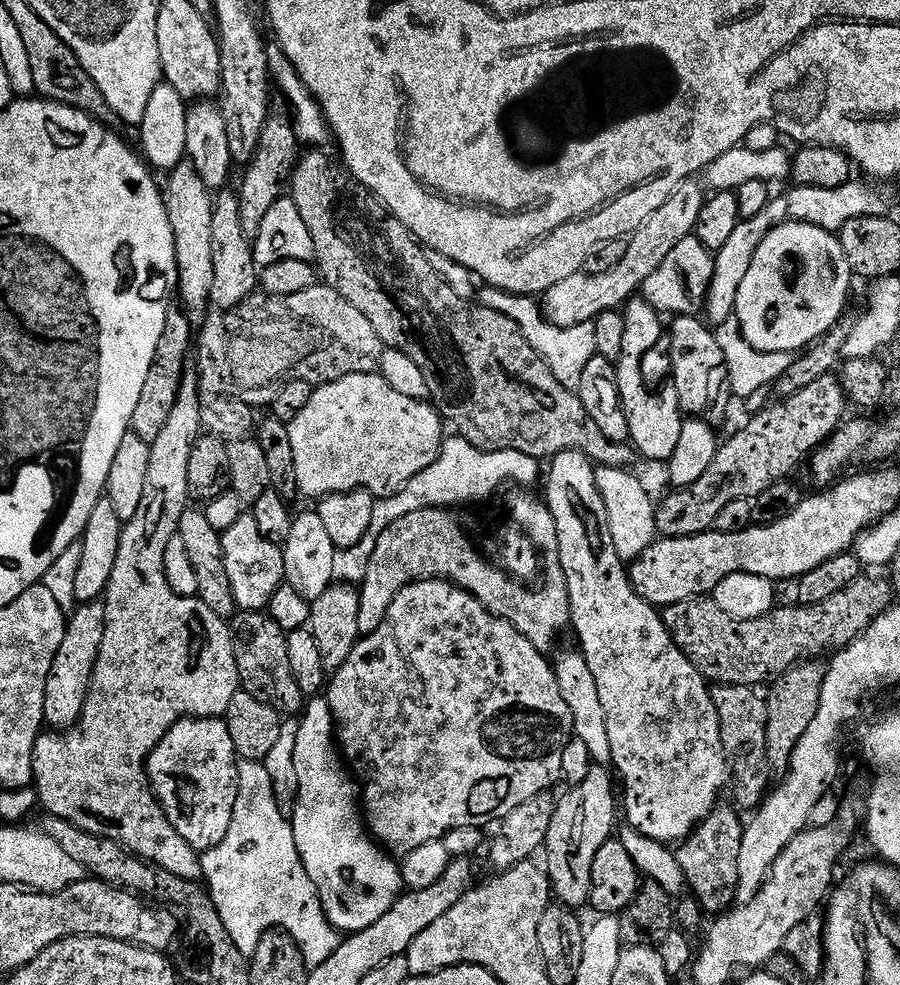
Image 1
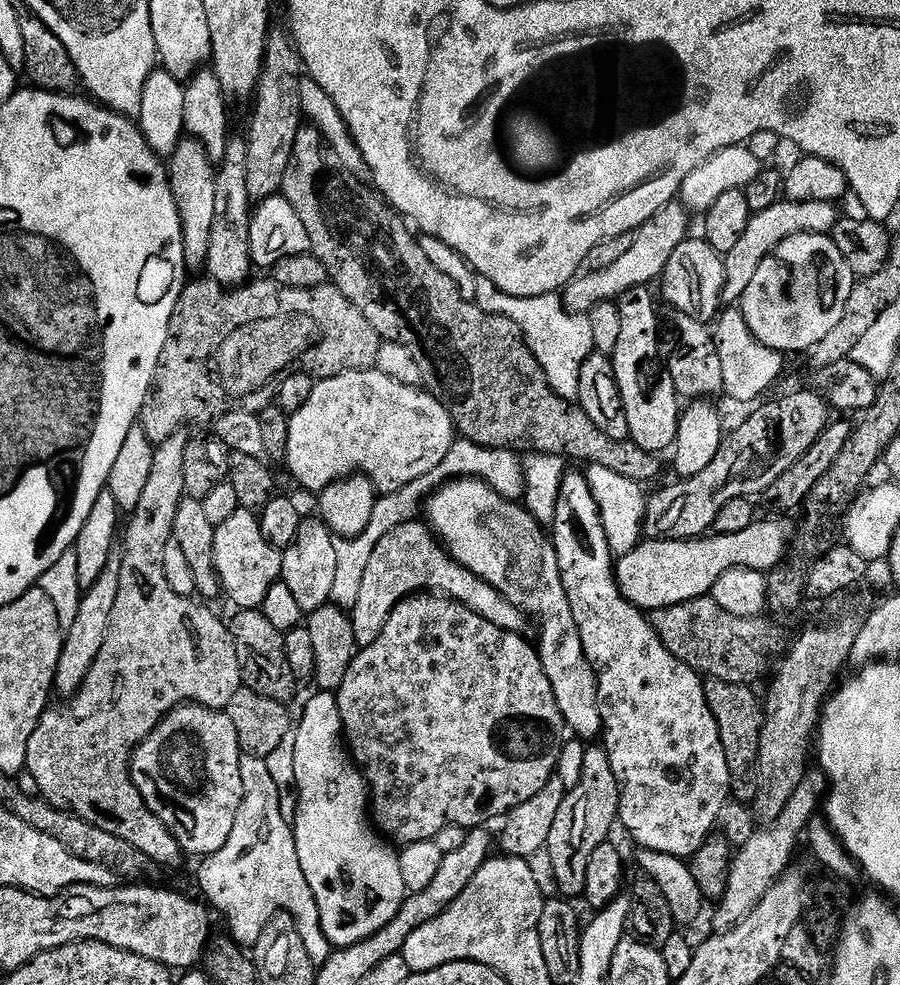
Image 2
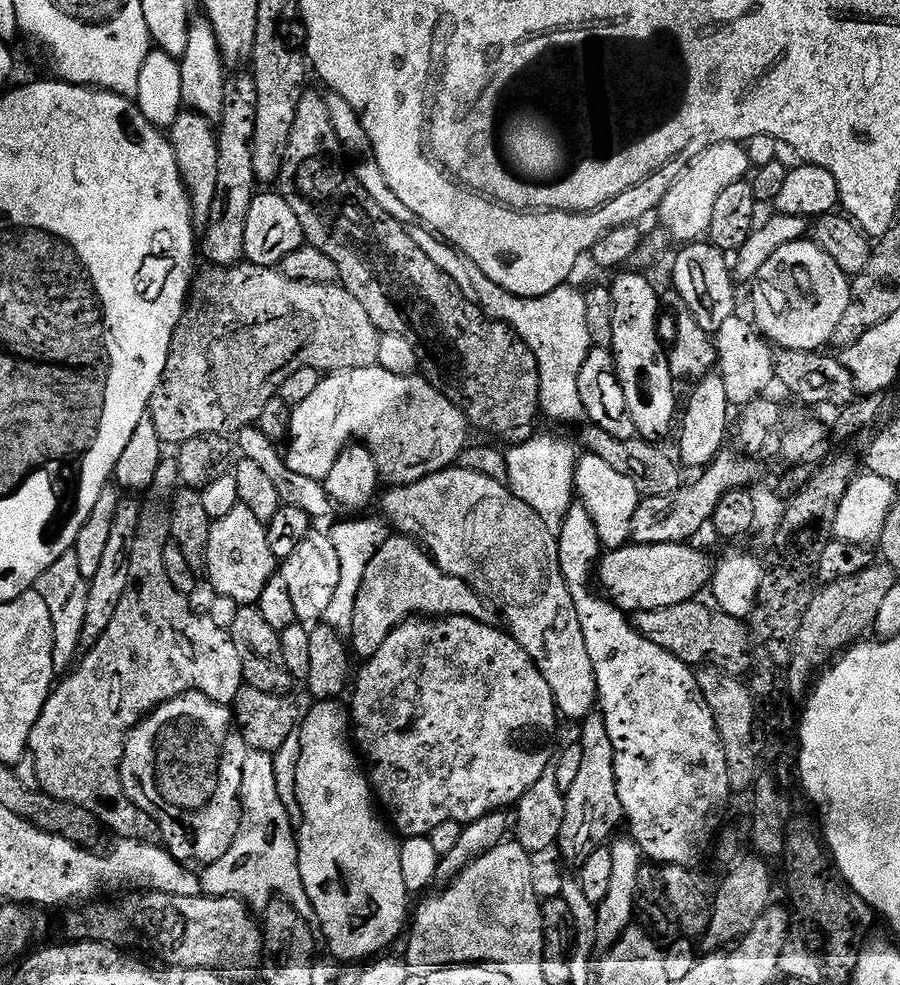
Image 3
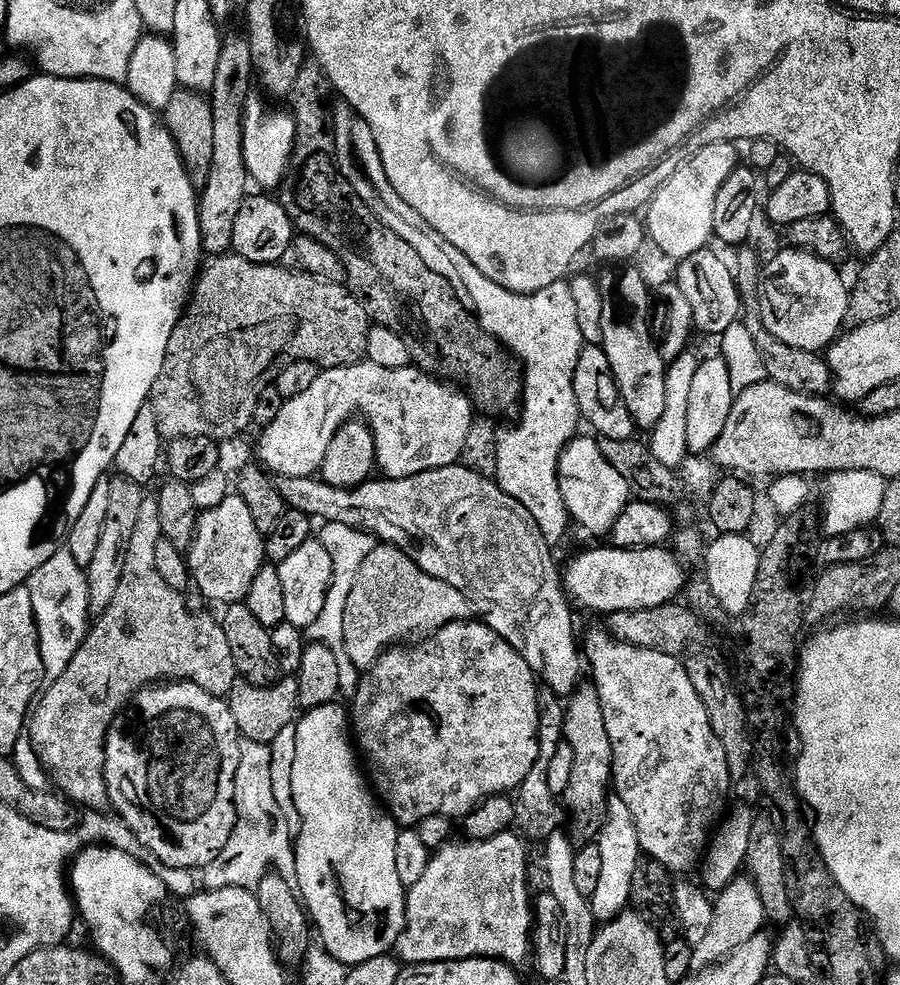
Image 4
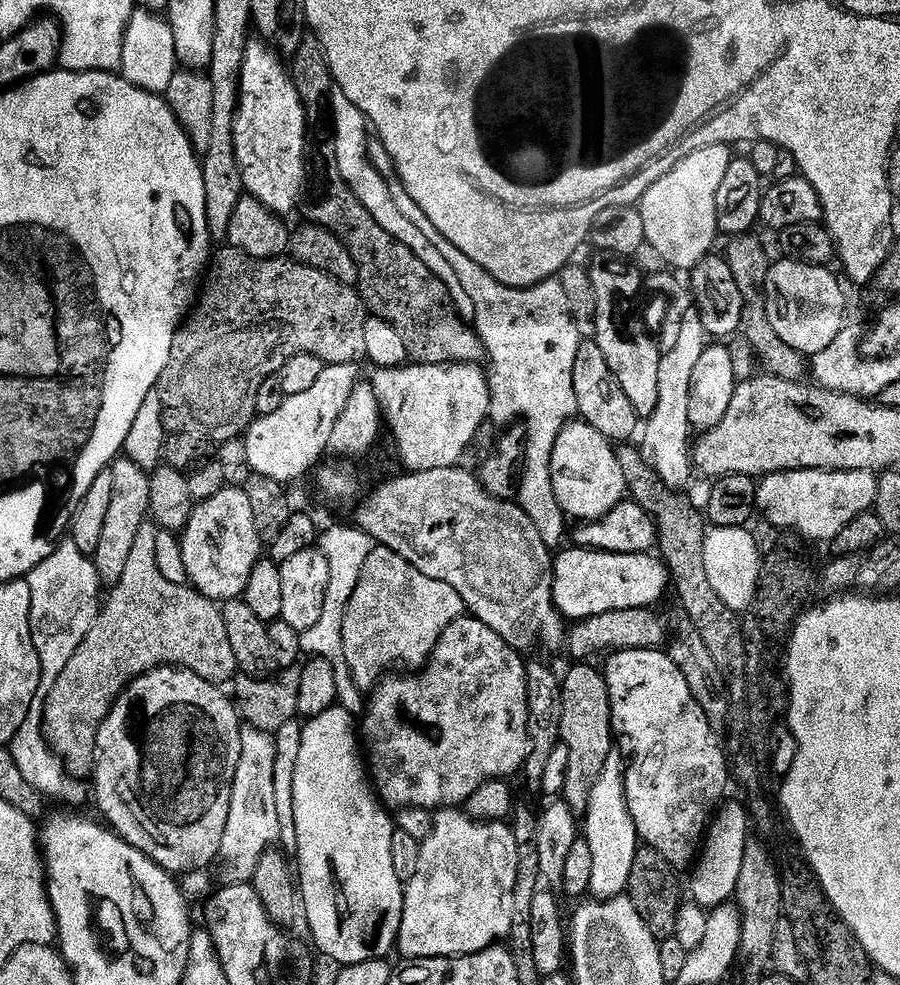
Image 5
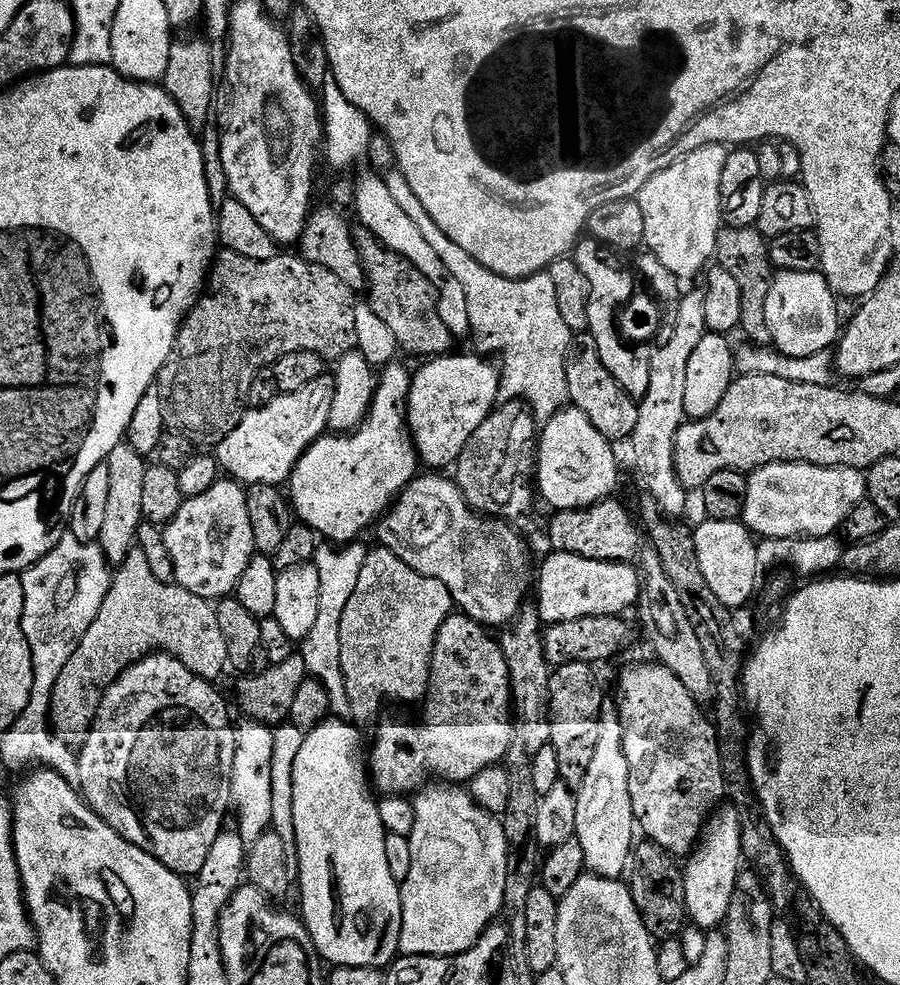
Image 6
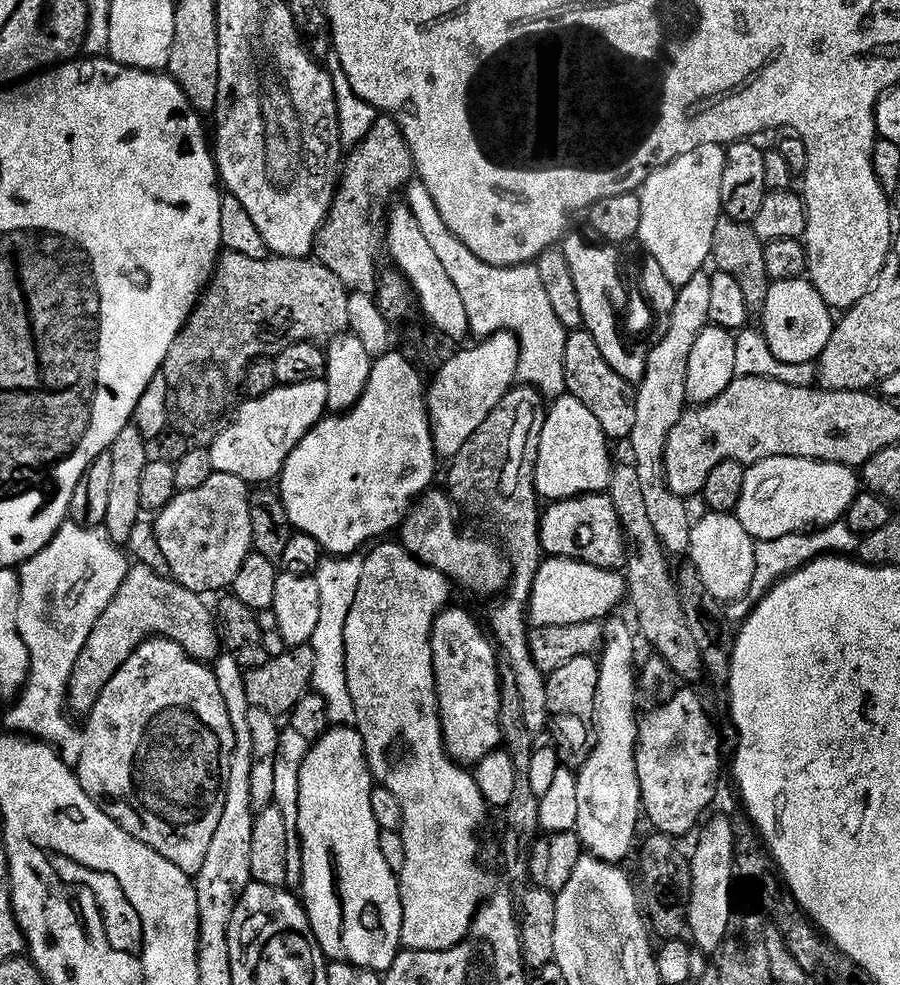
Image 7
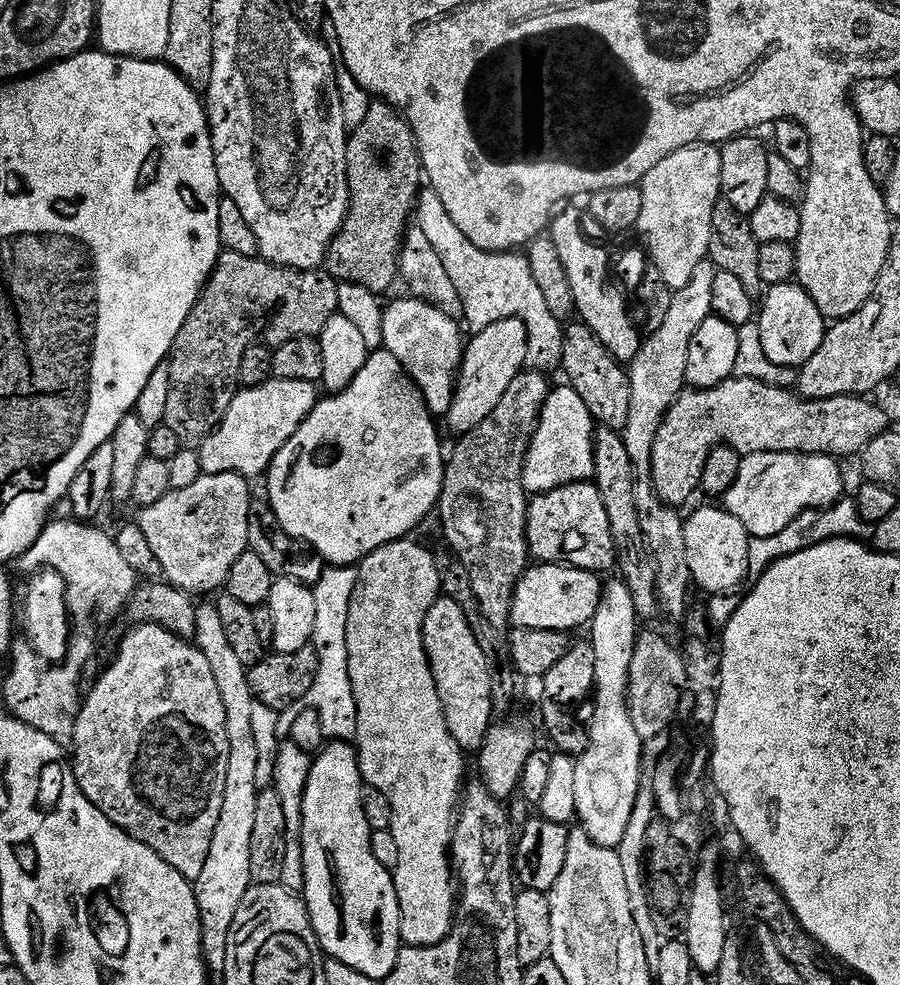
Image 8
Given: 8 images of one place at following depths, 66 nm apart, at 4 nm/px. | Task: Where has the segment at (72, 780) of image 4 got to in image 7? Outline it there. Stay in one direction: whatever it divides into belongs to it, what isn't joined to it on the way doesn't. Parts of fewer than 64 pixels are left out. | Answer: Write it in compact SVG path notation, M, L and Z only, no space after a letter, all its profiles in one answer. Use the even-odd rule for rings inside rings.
M133 563L118 594L114 594L114 602L110 602L102 618L98 618L94 630L90 630L90 638L86 640L82 654L78 656L74 674L70 674L68 683L67 707L73 713L76 711L80 718L87 717L98 702L106 682L118 674L126 658L130 658L138 646L153 638L178 642L178 646L182 646L182 650L186 650L186 654L195 660L215 661L222 652L222 636L218 631L217 617L213 609L211 612L204 605L204 600L201 593L186 590L168 576L159 576L154 574L154 570Z

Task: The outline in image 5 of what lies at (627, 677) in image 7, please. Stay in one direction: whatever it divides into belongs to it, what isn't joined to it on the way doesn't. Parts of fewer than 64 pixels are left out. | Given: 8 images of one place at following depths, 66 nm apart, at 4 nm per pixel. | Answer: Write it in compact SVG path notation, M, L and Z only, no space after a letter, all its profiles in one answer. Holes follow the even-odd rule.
M619 755L609 756L602 766L602 772L598 774L598 780L594 782L594 790L590 790L588 810L582 816L582 836L587 840L590 854L594 857L590 892L596 898L625 895L630 882L630 870L634 870L638 837L626 802L624 765L625 761Z

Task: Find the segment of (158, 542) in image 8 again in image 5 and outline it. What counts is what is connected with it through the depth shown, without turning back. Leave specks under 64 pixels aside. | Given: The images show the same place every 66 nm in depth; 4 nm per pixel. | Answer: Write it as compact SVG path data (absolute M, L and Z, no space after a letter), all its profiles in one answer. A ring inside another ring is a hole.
M226 486L214 498L199 501L193 507L190 520L180 536L182 562L186 562L188 584L197 592L217 602L239 600L246 590L246 582L250 582L250 574L254 574L254 566L262 559L262 541L258 530L254 530L254 513L250 511L250 498L246 498L243 487Z

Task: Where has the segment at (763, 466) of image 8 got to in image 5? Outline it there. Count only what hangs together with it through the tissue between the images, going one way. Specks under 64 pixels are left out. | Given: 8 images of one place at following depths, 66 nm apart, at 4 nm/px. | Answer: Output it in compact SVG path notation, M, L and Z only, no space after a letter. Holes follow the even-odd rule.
M776 472L773 476L763 477L756 489L756 510L766 523L779 530L793 528L801 532L808 540L816 540L820 536L820 528L825 537L832 537L846 526L852 517L869 511L876 502L877 477L870 472Z

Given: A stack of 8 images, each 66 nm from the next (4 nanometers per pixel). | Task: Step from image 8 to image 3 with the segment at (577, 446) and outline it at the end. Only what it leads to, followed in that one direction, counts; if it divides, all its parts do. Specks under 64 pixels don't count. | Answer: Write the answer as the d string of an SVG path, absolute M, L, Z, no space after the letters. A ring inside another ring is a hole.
M584 454L577 459L574 471L574 492L579 503L590 514L594 530L598 534L601 545L605 549L622 548L629 543L630 522L634 510L638 510L642 495L635 488L635 483L618 474L608 463L594 455Z

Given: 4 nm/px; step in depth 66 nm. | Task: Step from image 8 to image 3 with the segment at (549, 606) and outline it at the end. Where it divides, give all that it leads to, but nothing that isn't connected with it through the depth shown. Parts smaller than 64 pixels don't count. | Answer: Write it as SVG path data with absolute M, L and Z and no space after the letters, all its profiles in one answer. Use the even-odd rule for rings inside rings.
M627 543L622 548L605 551L598 561L598 584L604 587L603 595L611 600L625 614L635 614L646 610L662 610L662 606L678 606L687 600L697 599L700 591L712 582L714 560L704 552L691 548L691 543L683 544L634 544Z

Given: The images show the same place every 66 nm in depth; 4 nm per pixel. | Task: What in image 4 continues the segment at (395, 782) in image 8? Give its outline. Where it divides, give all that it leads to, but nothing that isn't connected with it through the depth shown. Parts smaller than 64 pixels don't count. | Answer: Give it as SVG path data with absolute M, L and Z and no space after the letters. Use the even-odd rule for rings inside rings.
M380 542L370 558L362 562L354 590L350 590L350 598L346 598L344 649L358 670L367 670L378 662L385 650L411 641L408 640L411 636L427 638L442 630L442 626L456 620L469 621L473 616L472 603L462 590L454 590L454 586L426 574L407 552ZM509 830L498 834L494 838L486 838L485 840L469 840L464 838L461 839L461 844L447 842L431 853L426 874L422 874L422 882L414 882L414 886L407 889L406 892L408 898L408 905L406 906L406 926L404 927L403 934L398 938L394 949L395 955L399 957L405 965L437 964L443 960L474 960L483 958L486 960L502 960L506 964L520 966L520 963L522 963L527 956L529 959L534 904L530 896L528 900L528 856L524 853L525 841L521 839L519 835L516 837L514 833L516 832Z

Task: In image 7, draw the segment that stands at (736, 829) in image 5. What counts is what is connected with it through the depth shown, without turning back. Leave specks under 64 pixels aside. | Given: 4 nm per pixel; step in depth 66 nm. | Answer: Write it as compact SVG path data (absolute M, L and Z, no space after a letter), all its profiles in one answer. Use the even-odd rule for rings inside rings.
M709 817L699 829L694 852L690 854L691 896L687 912L688 934L693 945L707 956L719 953L734 911L732 884L736 881L735 830L731 817Z

